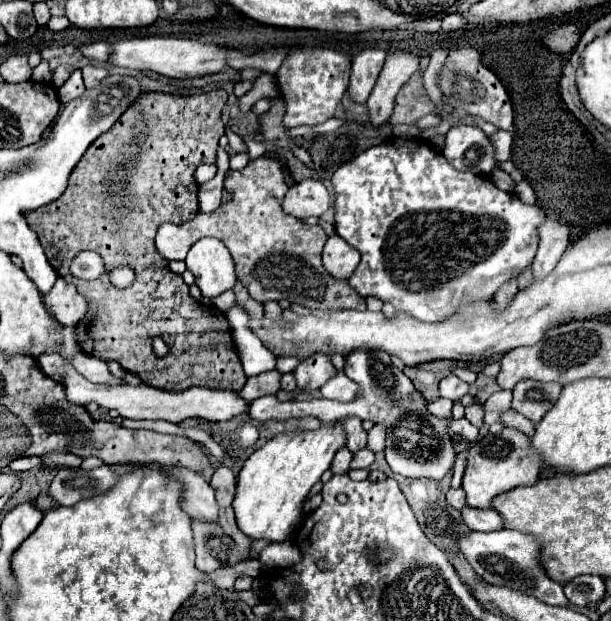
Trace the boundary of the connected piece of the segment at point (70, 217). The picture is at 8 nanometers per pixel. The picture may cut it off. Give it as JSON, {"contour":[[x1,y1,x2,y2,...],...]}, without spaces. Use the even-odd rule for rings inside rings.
{"contour":[[213,90,201,96,171,96,161,92,141,92,137,102,113,124,111,130,101,134,91,148,83,154,77,168,69,176,67,190,55,202,27,214,27,222,37,234,51,266,75,284,75,288,91,300,91,308,83,322,77,324,77,336,81,348,101,360,117,360,127,372,137,374,147,386,159,390,183,392,191,386,203,386,213,390,241,390,245,374,233,344,231,326,221,310,215,306,201,306,191,294,181,276,167,268,167,260,159,258,155,250,155,232,165,222,187,222,199,212,195,168,199,164,215,164,217,144,225,134,221,110,227,102,223,90],[93,250,103,256,105,268,127,264,135,270,135,282,127,290,117,290,107,274,97,280,79,280,71,274,71,260,83,252],[159,336,171,346,171,354,155,358,151,342]]}

